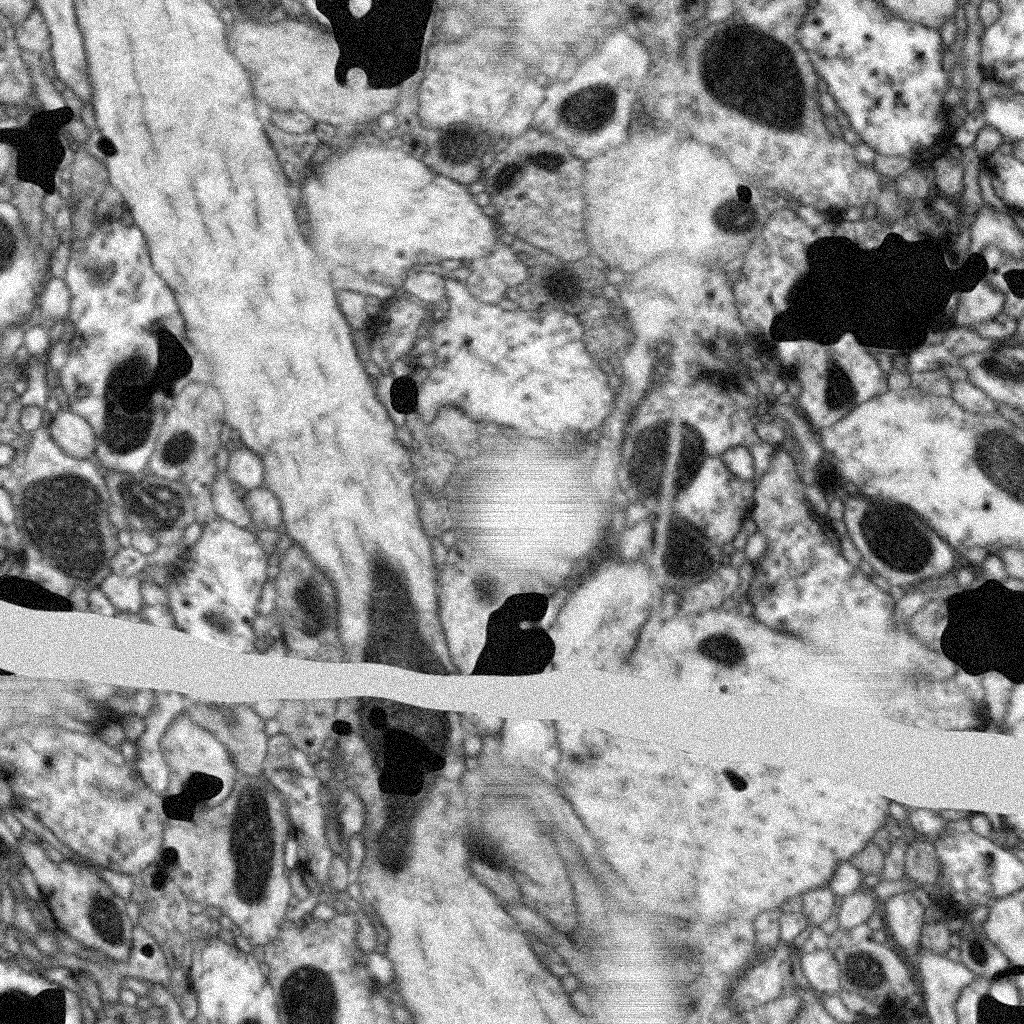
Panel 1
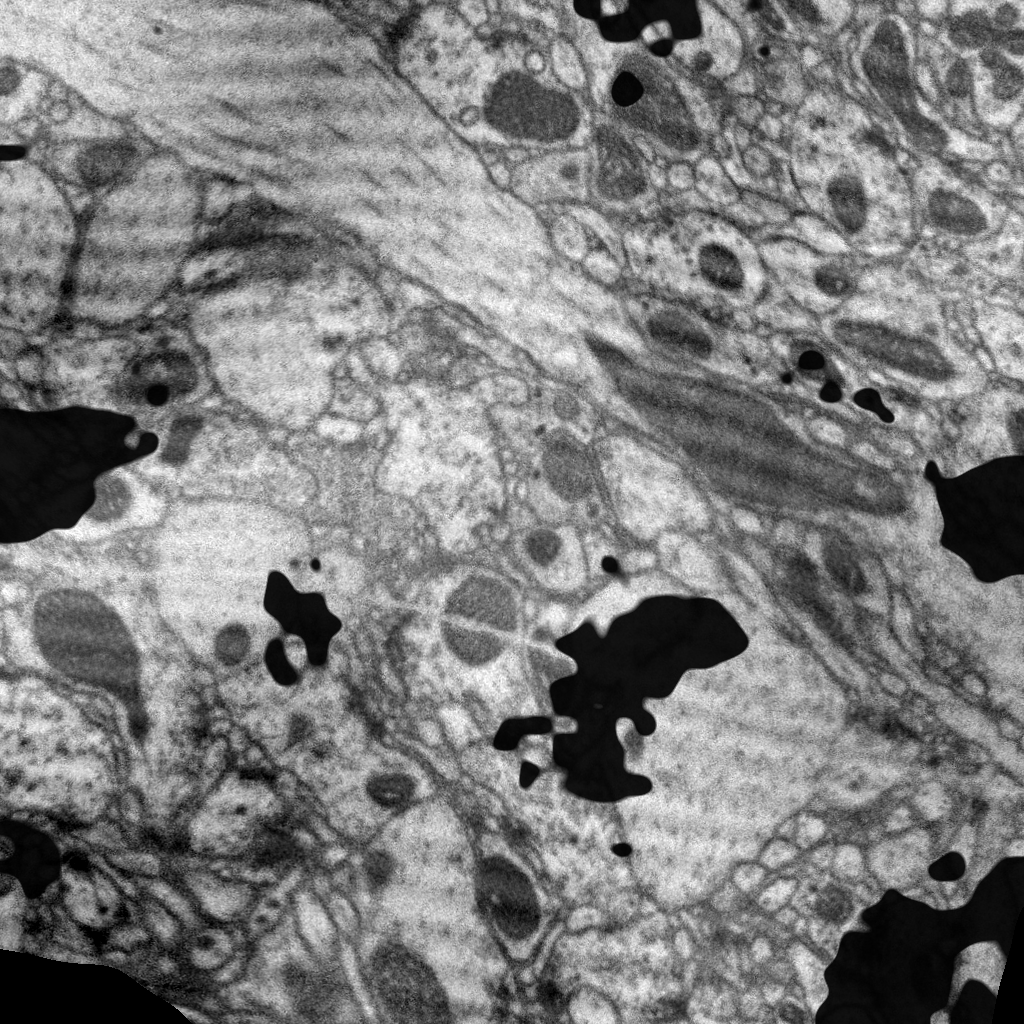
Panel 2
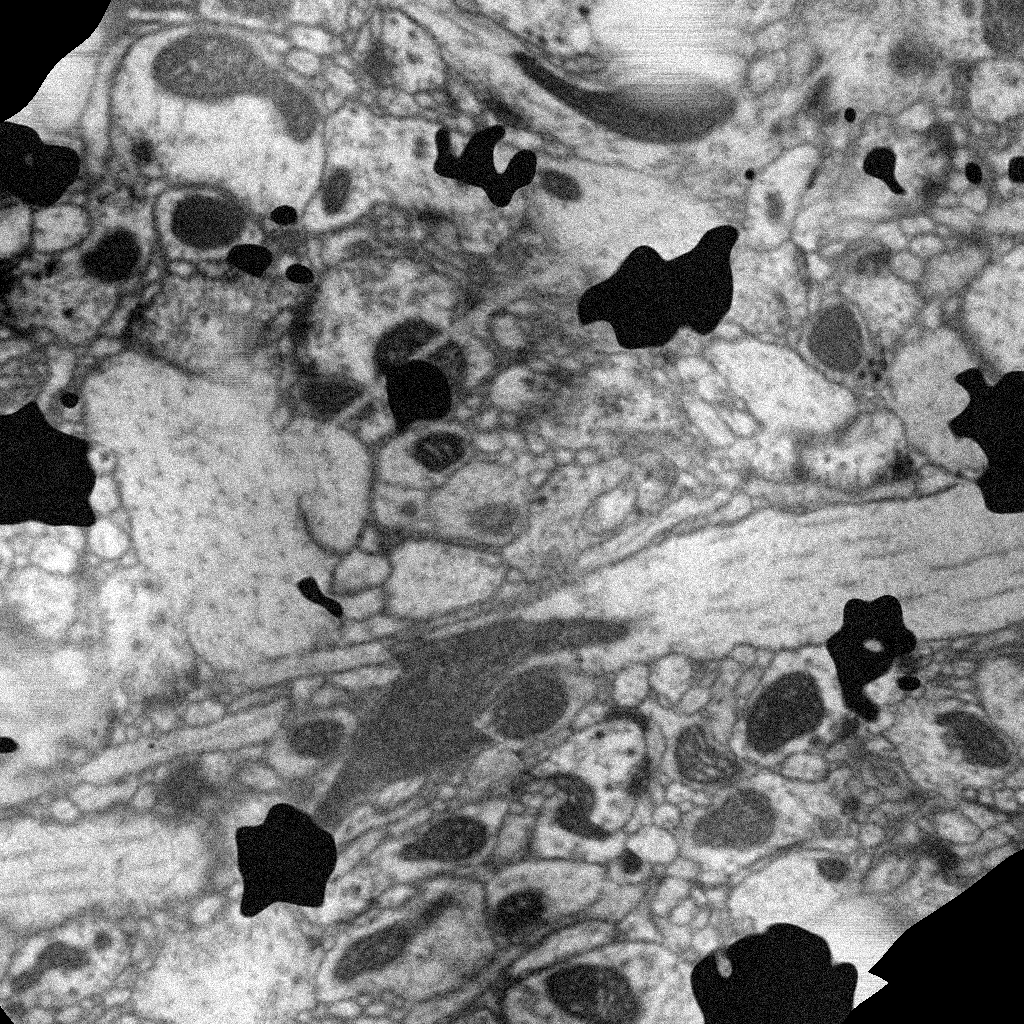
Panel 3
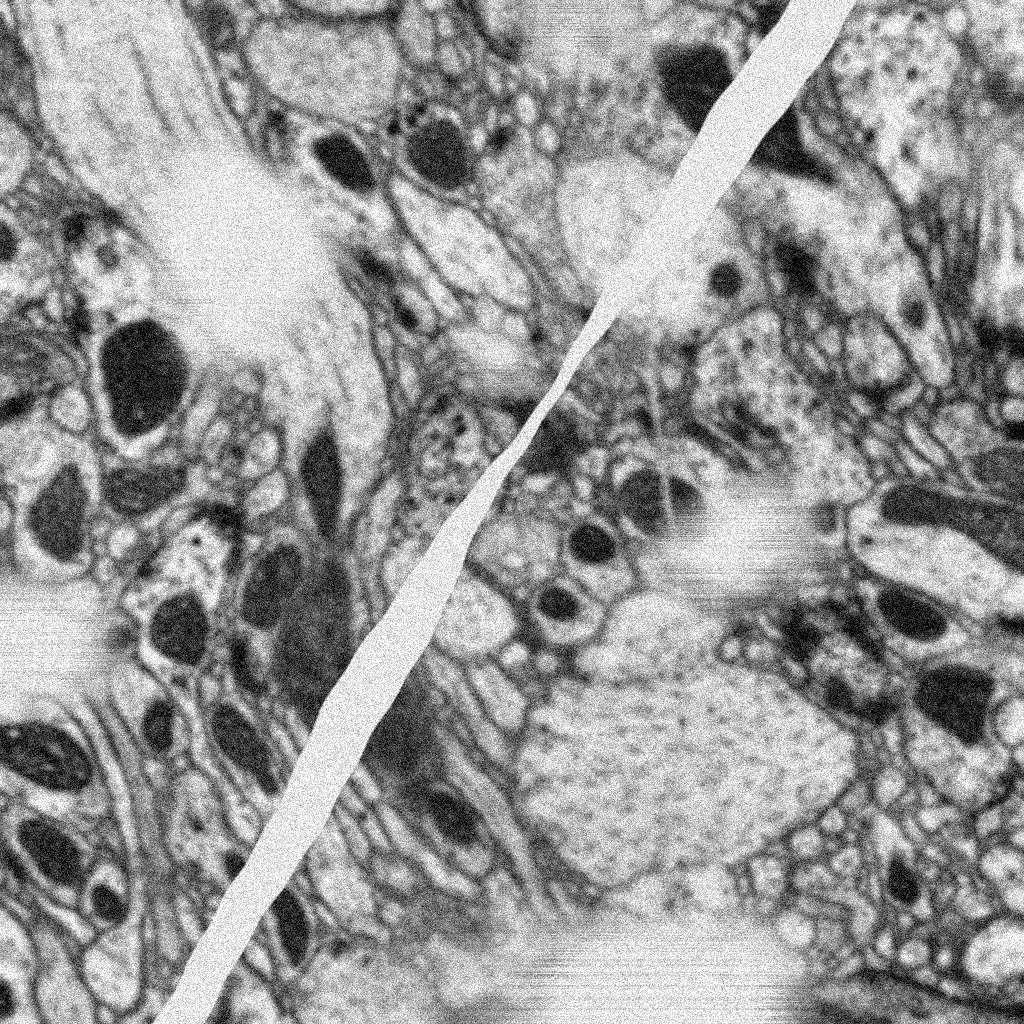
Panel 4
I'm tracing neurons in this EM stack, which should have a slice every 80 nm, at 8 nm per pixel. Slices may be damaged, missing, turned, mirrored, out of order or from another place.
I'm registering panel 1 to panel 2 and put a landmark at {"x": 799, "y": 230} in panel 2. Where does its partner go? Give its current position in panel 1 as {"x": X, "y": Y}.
{"x": 151, "y": 746}

